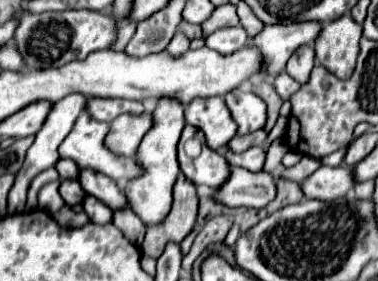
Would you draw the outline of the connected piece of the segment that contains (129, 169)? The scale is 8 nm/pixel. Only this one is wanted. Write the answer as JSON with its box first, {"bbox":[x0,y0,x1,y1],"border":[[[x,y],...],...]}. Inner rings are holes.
{"bbox":[58,111,140,181],"border":[[[86,111],[76,119],[72,131],[66,135],[64,143],[58,147],[58,153],[60,157],[66,157],[66,159],[72,159],[78,163],[78,167],[82,169],[94,169],[94,171],[100,171],[108,177],[112,177],[114,181],[128,181],[136,175],[140,175],[140,167],[136,165],[136,161],[132,157],[116,157],[112,155],[106,147],[104,147],[104,135],[108,131],[108,123],[102,123],[102,121],[96,121],[94,117],[90,117]]]}

